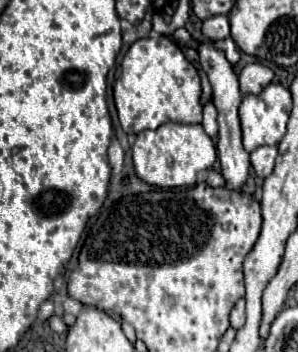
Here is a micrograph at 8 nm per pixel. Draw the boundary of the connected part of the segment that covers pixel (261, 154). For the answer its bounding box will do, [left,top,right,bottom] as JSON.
[251,146,277,178]

